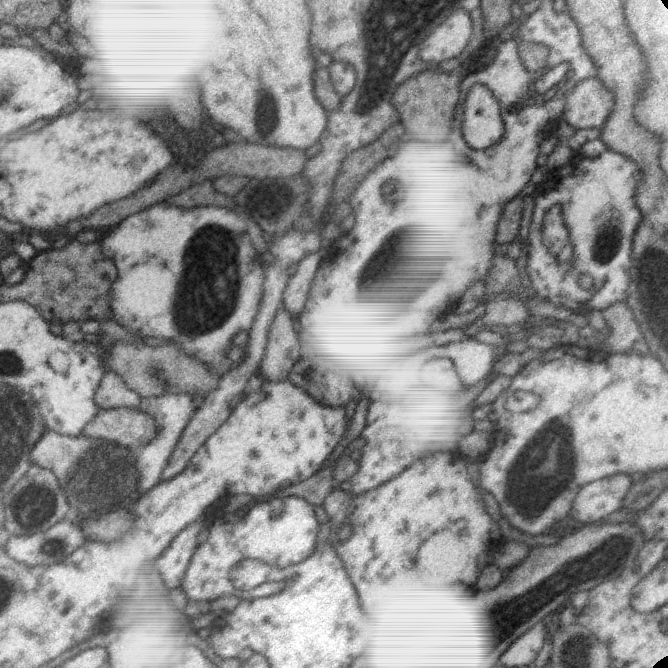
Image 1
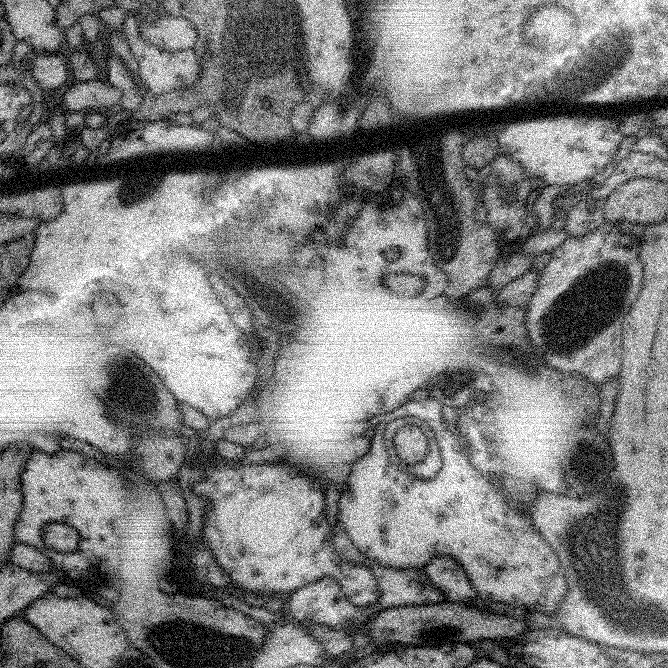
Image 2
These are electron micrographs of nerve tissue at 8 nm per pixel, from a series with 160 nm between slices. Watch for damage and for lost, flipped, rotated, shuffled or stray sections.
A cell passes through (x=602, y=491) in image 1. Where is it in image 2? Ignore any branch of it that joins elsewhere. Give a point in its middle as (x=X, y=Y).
(x=447, y=576)

